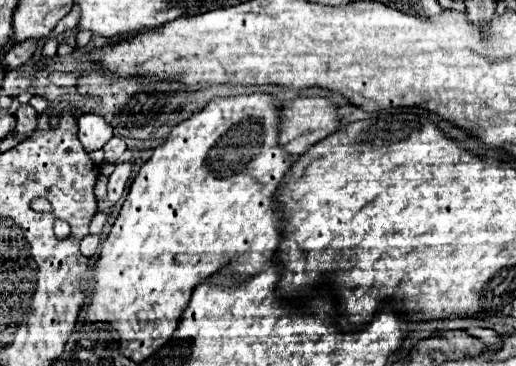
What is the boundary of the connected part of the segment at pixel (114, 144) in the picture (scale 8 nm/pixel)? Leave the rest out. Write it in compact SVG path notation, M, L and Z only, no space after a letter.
M112 136L106 144L104 144L104 158L106 160L110 160L110 162L118 162L118 158L122 156L122 152L126 150L128 146L126 146L126 142L122 140L122 138L118 138L118 136Z

